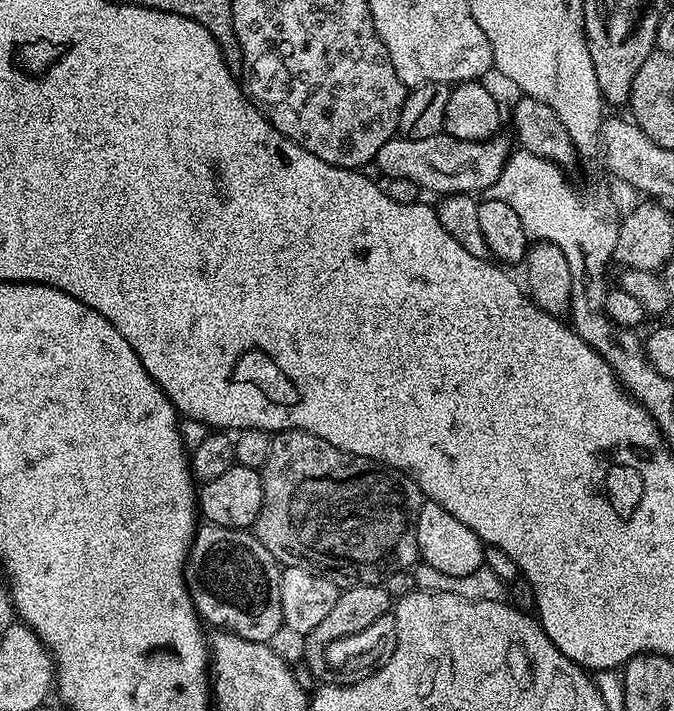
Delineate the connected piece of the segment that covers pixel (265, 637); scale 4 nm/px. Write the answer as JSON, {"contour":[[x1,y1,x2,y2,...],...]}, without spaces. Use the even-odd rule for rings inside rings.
{"contour":[[205,523,197,527,184,562,184,582,197,617,216,630,233,632,250,642,275,641,284,628,280,597,281,565,251,531]]}

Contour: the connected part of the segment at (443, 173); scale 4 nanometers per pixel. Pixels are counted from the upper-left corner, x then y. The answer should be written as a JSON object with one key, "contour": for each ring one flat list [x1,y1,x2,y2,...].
{"contour":[[441,134,417,140,388,140,386,146,378,150,374,164,385,172,388,180,406,178,416,183,425,193,483,194,494,182,498,182,498,174,502,174,509,155,510,147,504,134,497,134,489,140,459,140]]}

